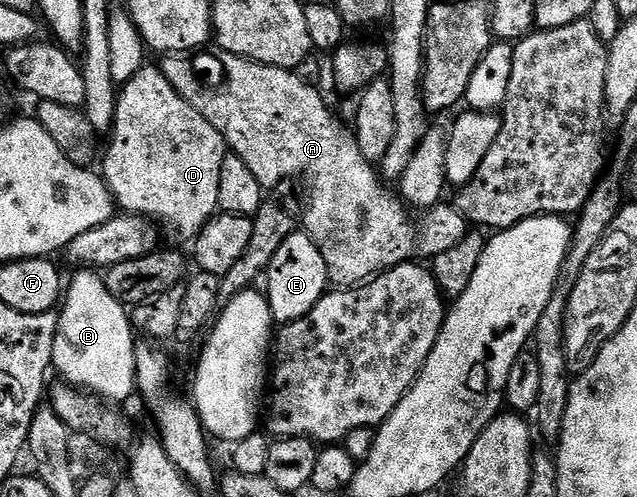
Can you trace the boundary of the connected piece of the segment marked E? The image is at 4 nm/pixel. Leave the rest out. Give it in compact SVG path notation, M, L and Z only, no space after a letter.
M296 229L276 249L276 257L272 257L270 266L264 272L266 287L264 294L275 324L285 325L302 319L327 294L331 286L328 277L328 265L324 265L324 257L320 257L320 249L312 241L305 230Z

